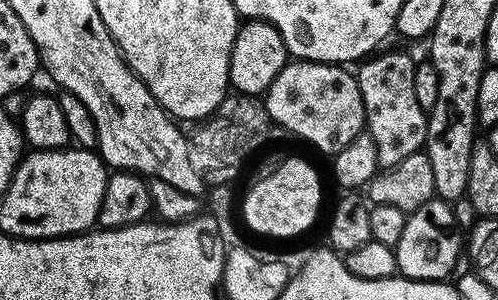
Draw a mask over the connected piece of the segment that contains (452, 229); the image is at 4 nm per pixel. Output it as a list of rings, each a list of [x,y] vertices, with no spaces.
[[[441,199],[424,203],[406,218],[404,235],[396,247],[398,273],[414,281],[441,281],[449,278],[458,261],[458,221],[449,204]]]

